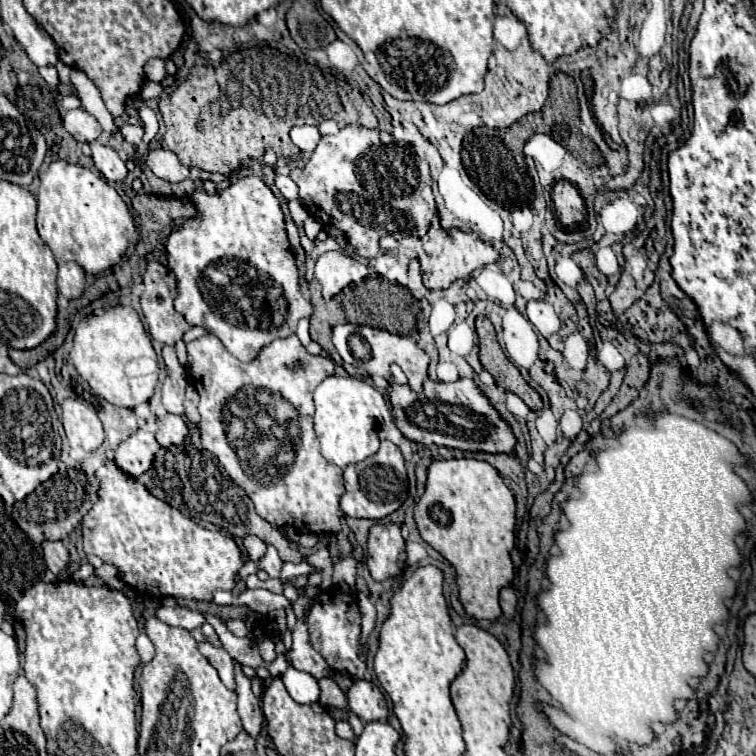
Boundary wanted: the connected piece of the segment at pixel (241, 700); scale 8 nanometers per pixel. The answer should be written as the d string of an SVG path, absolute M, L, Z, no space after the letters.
M234 661L234 667L236 667L236 681L238 681L236 695L238 695L238 711L242 717L242 725L250 737L258 739L262 735L262 727L264 727L264 715L260 709L260 701L252 695L250 681L242 675L240 665L236 661Z

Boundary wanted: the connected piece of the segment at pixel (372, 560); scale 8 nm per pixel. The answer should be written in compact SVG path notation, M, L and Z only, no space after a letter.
M396 523L374 525L368 533L366 565L376 581L384 581L402 571L406 561L404 539Z

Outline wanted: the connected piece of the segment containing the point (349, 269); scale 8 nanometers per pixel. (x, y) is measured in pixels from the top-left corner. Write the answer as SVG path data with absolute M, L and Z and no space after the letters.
M326 251L316 259L314 275L322 285L324 299L332 299L346 285L366 279L368 267L358 259L344 255L342 251Z

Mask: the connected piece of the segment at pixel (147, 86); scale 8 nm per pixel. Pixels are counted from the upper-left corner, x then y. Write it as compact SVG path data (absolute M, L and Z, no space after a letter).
M145 79L144 84L140 91L140 96L145 101L158 97L163 91L160 83L155 83L149 79Z

